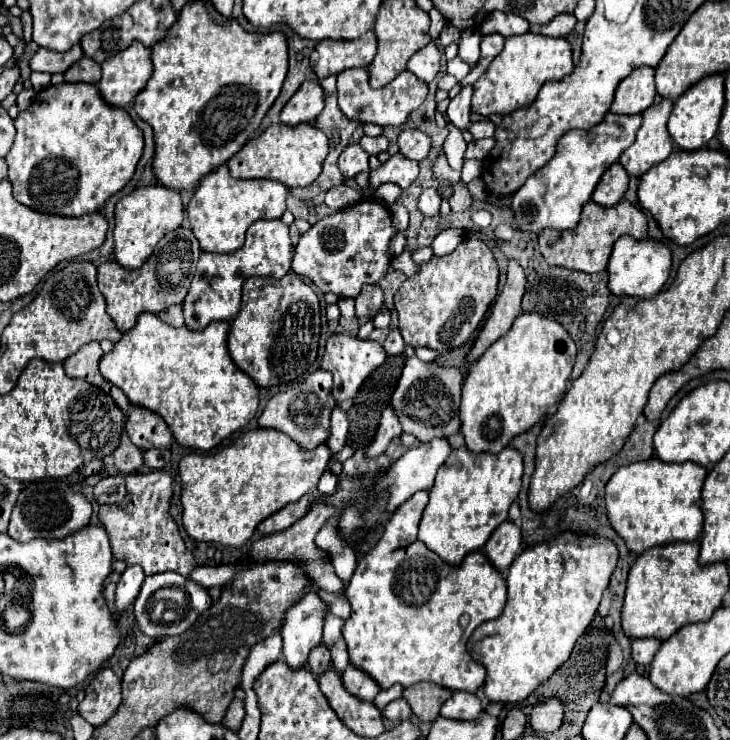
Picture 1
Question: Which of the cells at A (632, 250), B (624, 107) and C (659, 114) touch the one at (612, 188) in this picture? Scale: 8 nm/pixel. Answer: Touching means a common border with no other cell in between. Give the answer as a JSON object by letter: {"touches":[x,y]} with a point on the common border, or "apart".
{"A":"apart","B":"apart","C":{"touches":[624,168]}}

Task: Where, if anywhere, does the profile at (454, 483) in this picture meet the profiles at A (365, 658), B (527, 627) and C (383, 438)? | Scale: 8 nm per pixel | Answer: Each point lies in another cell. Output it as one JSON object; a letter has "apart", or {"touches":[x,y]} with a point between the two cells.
{"A":{"touches":[431,549]},"B":"apart","C":"apart"}

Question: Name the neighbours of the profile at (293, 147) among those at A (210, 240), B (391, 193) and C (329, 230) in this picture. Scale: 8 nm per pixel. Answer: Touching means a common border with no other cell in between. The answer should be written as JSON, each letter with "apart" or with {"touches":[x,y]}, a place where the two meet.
{"A":{"touches":[255,178]},"B":"apart","C":"apart"}

